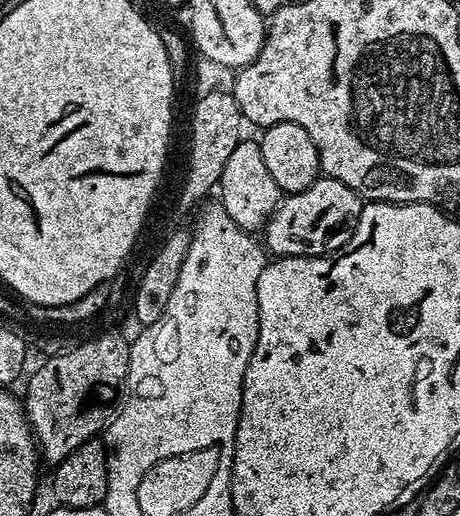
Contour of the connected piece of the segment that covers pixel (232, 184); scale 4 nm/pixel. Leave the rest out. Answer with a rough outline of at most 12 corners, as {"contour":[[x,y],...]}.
{"contour":[[243,138],[218,179],[236,226],[265,229],[284,199],[257,139]]}

